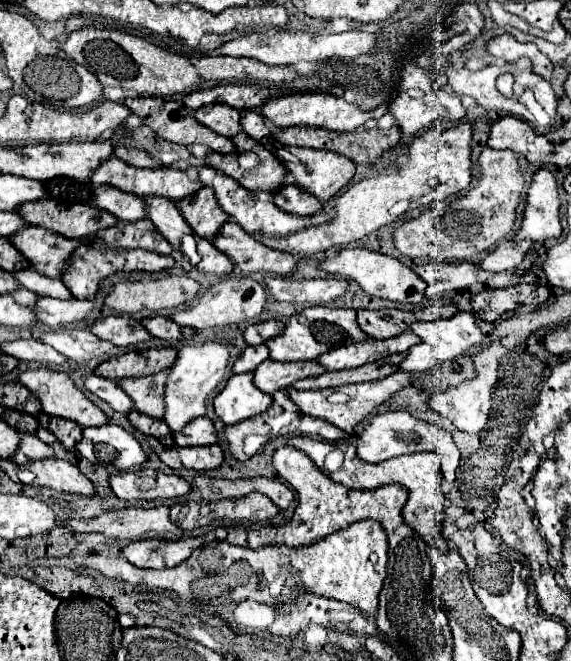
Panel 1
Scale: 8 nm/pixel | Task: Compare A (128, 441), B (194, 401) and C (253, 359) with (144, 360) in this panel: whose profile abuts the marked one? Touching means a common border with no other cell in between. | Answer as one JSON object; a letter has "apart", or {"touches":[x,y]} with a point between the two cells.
{"A":"apart","B":{"touches":[175,360]},"C":"apart"}

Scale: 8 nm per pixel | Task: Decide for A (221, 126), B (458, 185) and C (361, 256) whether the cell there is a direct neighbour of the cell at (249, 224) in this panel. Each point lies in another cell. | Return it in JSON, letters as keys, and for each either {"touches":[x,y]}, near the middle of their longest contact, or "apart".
{"A":"apart","B":{"touches":[293,233]},"C":"apart"}

